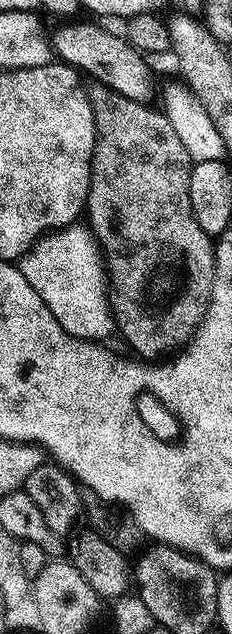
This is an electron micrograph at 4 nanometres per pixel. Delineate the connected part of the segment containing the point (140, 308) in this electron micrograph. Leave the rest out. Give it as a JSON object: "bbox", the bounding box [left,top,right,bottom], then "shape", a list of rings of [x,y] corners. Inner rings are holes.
{"bbox":[85,93,215,361],"shape":[[[117,93],[117,97],[111,97],[111,101],[107,105],[107,111],[101,109],[101,119],[95,119],[95,125],[101,125],[101,133],[103,133],[103,135],[95,135],[95,139],[103,139],[103,141],[95,141],[85,219],[88,219],[86,222],[89,224],[89,230],[95,236],[95,242],[101,248],[109,284],[111,315],[115,319],[118,334],[121,333],[127,338],[128,345],[140,355],[136,355],[140,360],[159,361],[164,357],[170,356],[167,355],[170,351],[175,353],[180,349],[186,348],[191,340],[195,338],[200,327],[203,326],[203,319],[207,316],[211,294],[213,293],[215,243],[212,236],[207,235],[205,229],[201,229],[201,225],[197,225],[197,217],[193,217],[193,205],[189,197],[189,177],[191,176],[193,162],[189,157],[189,153],[185,151],[184,145],[181,145],[181,140],[177,137],[176,130],[170,125],[169,117],[162,110],[157,109],[157,111],[154,111],[153,108],[146,107],[147,105],[146,102],[130,99],[121,93]],[[147,295],[168,295],[168,299],[163,303],[164,311],[147,311]]]}

